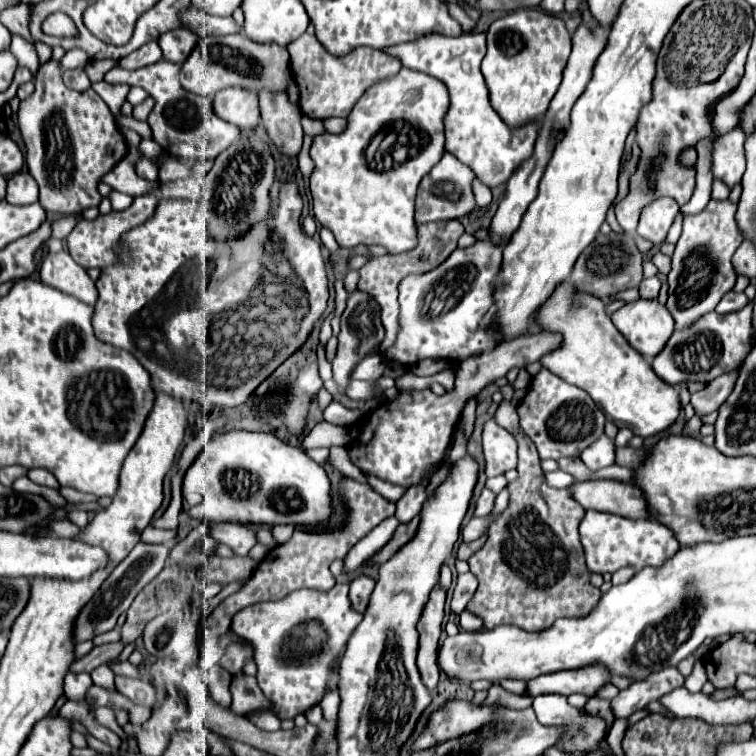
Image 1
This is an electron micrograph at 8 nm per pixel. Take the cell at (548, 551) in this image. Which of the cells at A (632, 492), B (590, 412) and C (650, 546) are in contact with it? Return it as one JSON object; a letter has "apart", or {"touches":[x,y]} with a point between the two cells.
{"A":{"touches":[575,500]},"B":{"touches":[526,434]},"C":{"touches":[581,544]}}

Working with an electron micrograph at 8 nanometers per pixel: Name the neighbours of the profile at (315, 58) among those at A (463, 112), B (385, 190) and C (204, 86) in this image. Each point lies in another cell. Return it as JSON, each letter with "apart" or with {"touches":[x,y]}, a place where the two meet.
{"A":{"touches":[395,55]},"B":{"touches":[370,86]},"C":{"touches":[289,62]}}

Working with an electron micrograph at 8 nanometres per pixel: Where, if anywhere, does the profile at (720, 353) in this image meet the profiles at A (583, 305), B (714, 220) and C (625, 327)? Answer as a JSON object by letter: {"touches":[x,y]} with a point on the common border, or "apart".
{"A":{"touches":[660,377]},"B":{"touches":[695,319]},"C":{"touches":[663,346]}}

